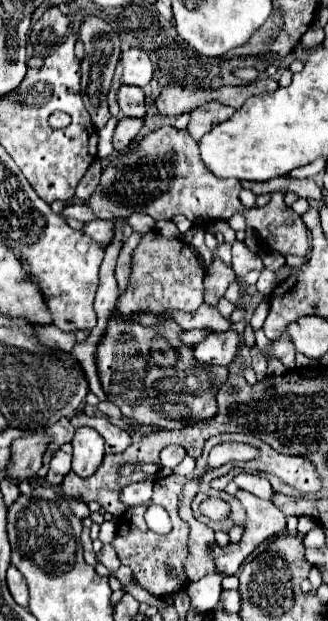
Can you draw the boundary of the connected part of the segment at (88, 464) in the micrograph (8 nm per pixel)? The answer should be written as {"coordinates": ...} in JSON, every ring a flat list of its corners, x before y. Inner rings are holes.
{"coordinates":[[78,427,72,439,72,445,74,445,74,453,72,453,74,471,80,477,92,475,104,457,102,435,92,427]]}

